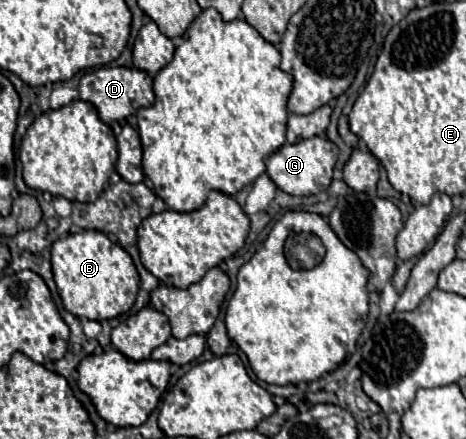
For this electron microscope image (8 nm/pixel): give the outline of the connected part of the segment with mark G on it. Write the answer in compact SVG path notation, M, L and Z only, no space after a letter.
M311 137L311 139L303 139L295 145L285 143L281 149L277 149L275 153L271 153L265 159L267 165L267 175L271 177L271 181L285 193L289 195L315 195L319 191L325 191L331 183L331 175L333 175L333 167L337 161L337 145L333 145L329 139L325 137Z

